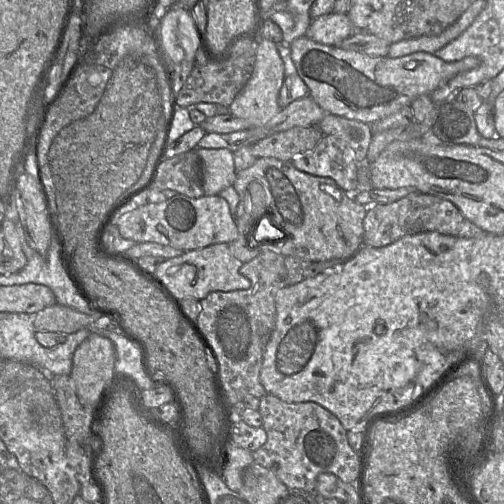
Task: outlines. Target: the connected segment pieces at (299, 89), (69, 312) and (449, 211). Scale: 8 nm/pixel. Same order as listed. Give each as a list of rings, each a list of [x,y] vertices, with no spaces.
[[[284,41],[276,43],[278,52],[284,62],[284,81],[279,91],[278,103],[281,108],[293,101],[309,95],[309,88],[300,78],[296,66],[291,58],[290,45]]]
[[[56,303],[36,313],[34,327],[35,333],[39,331],[71,334],[89,327],[93,322],[90,315]]]
[[[413,192],[395,202],[367,207],[364,218],[364,245],[383,247],[398,239],[422,232],[438,232],[462,238],[475,238],[485,232],[465,218],[449,200],[433,194]]]

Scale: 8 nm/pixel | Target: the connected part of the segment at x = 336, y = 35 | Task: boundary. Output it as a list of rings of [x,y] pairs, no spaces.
[[[331,12],[313,19],[305,35],[318,43],[335,45],[353,35],[351,21],[347,14]]]

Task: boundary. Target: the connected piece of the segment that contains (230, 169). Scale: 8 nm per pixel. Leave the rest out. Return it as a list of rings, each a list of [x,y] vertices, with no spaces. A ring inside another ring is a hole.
[[[226,148],[195,150],[201,161],[201,181],[204,196],[218,195],[222,190],[233,186],[237,174],[233,152]]]

